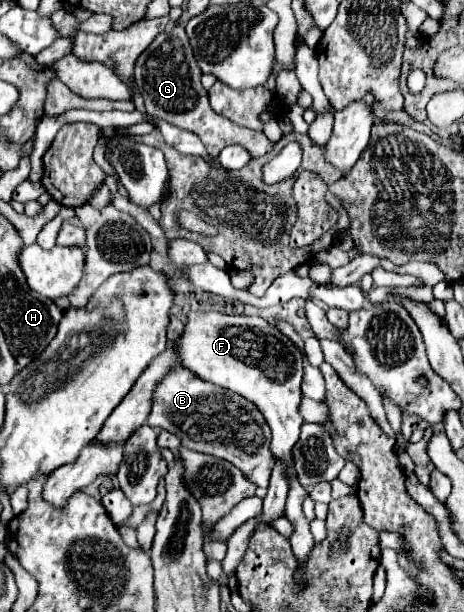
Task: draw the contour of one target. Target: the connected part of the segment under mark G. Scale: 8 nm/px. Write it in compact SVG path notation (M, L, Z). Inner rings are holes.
M182 25L172 27L172 31L168 31L168 33L160 33L154 39L154 43L150 43L150 47L138 57L136 67L134 67L134 83L144 97L146 111L180 129L196 133L202 139L206 151L214 159L218 157L222 147L226 147L230 143L242 143L250 151L252 157L262 157L262 155L270 153L274 143L262 131L254 131L254 129L236 125L230 119L226 119L224 115L218 115L210 107L208 95L206 95L206 89L202 87L200 77L202 77L202 71L196 63L196 57L192 53L192 47L188 43L188 37L186 37Z

